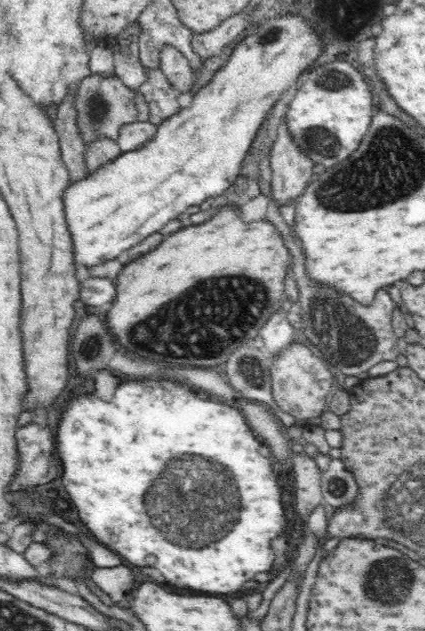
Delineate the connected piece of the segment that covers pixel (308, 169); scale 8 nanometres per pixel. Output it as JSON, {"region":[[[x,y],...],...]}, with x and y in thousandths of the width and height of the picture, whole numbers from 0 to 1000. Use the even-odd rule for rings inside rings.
{"region":[[[668,187],[654,200],[652,217],[635,233],[638,307],[659,325],[704,312],[720,293],[741,281],[739,255],[722,241],[706,239],[706,231],[689,223]]]}

